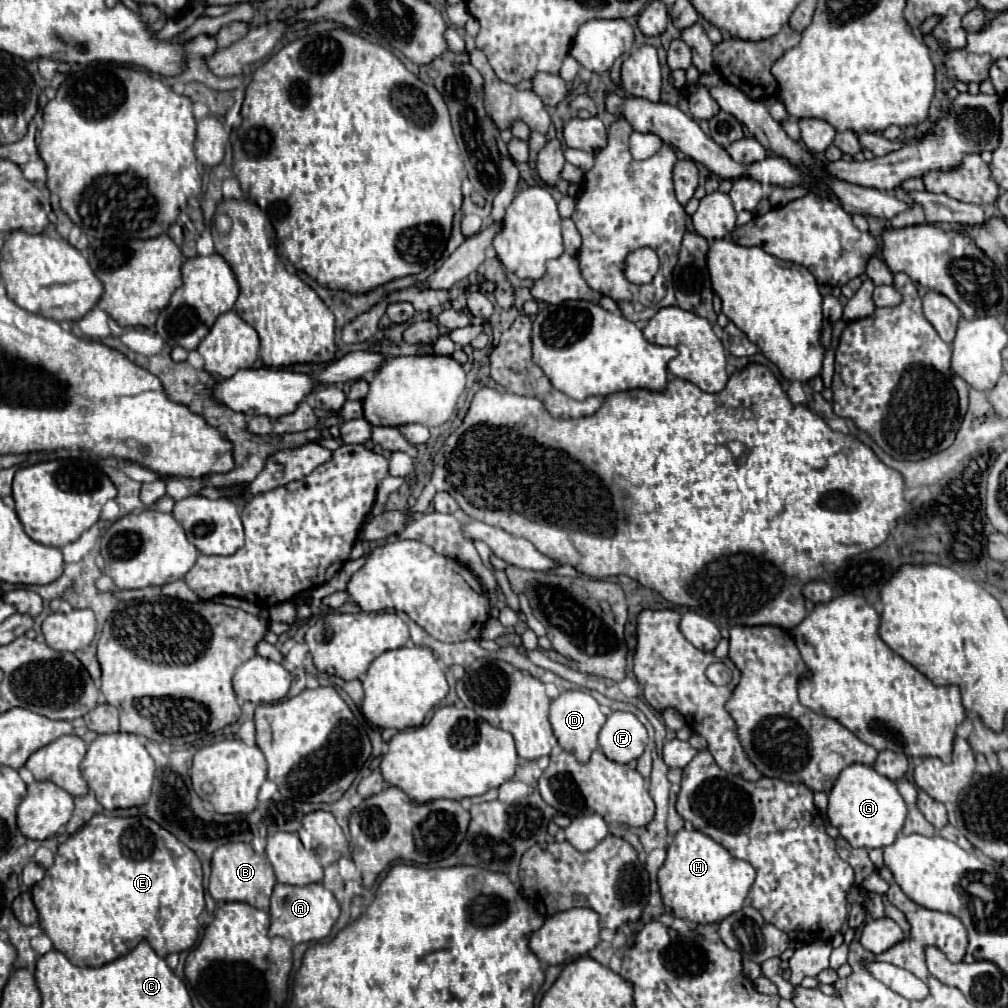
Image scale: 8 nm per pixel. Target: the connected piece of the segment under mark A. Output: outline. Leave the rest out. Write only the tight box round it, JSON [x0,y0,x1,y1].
[271,884,339,944]

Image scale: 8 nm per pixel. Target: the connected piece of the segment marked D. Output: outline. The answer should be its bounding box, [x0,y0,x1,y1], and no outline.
[549,690,605,762]

